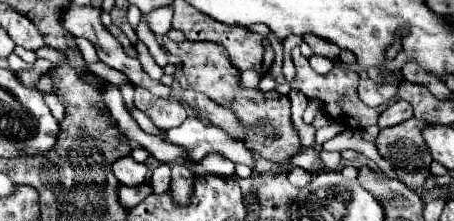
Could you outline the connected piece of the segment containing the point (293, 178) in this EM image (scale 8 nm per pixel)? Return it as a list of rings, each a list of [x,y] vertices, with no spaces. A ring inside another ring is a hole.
[[[290,169],[288,179],[290,179],[290,183],[294,187],[304,187],[310,181],[310,171],[306,171],[306,169]]]

